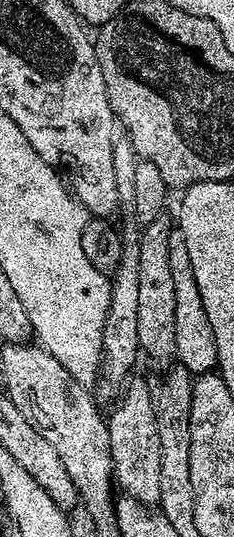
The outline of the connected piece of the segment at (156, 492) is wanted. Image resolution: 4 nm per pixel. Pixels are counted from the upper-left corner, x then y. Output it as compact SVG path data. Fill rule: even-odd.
M134 377L126 382L128 385L119 403L108 416L113 479L126 496L146 505L155 505L161 495L161 443L158 442L157 419L153 412L150 384Z

